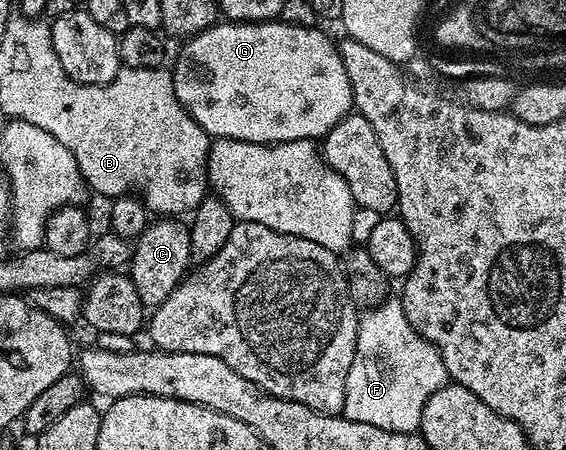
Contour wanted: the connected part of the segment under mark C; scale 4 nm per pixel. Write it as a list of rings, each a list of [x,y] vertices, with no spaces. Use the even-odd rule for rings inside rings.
[[[158,217],[154,220],[138,236],[128,264],[130,280],[136,285],[136,293],[140,293],[140,301],[146,309],[161,305],[178,284],[187,278],[186,270],[192,266],[189,226],[174,217]]]

